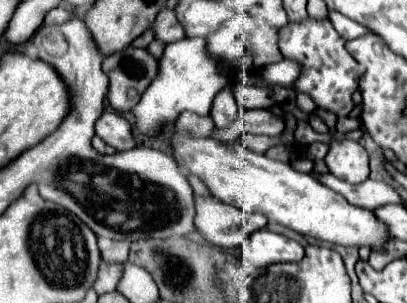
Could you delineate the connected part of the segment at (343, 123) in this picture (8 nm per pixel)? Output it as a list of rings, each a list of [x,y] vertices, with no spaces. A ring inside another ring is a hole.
[[[339,118],[335,124],[335,130],[341,134],[351,132],[351,130],[359,130],[359,128],[361,128],[361,120],[357,120],[357,118]]]

